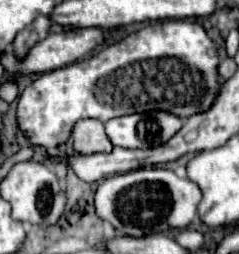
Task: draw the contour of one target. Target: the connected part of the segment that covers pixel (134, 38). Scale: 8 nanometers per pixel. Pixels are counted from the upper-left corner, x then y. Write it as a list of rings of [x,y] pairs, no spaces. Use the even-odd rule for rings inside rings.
[[[162,20],[128,34],[124,40],[102,48],[98,54],[90,58],[78,60],[70,66],[56,68],[52,72],[44,72],[42,76],[38,76],[30,86],[24,88],[24,92],[18,98],[16,120],[26,140],[32,146],[44,146],[44,148],[64,144],[72,134],[74,122],[80,118],[100,118],[102,122],[106,122],[110,118],[142,110],[144,112],[164,110],[186,120],[192,114],[208,110],[210,104],[214,102],[220,90],[220,78],[216,74],[216,66],[218,66],[218,54],[214,42],[206,36],[204,28],[198,22]]]

